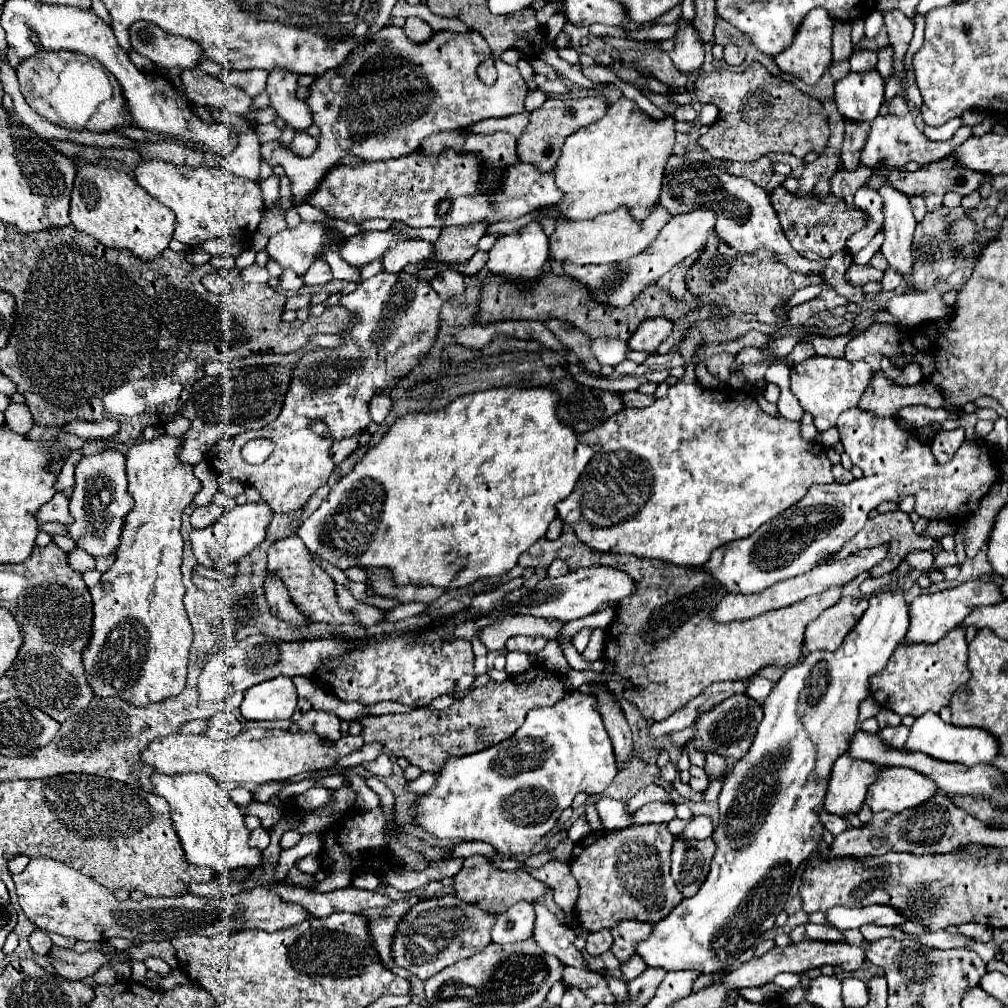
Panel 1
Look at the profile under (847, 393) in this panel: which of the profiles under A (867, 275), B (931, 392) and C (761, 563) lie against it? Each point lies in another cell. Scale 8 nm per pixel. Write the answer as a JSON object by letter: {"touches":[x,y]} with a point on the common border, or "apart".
{"A":"apart","B":{"touches":[865,390]},"C":{"touches":[841,414]}}

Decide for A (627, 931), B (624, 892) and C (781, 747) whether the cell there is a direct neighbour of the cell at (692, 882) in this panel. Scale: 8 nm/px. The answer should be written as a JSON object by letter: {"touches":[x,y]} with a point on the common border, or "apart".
{"A":"apart","B":{"touches":[670,871]},"C":{"touches":[709,870]}}

